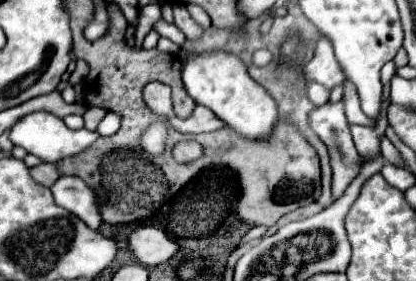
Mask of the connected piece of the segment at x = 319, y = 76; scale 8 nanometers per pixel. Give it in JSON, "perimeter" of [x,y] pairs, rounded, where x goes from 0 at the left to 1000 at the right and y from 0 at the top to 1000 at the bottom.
{"perimeter":[[[781,125],[762,146],[757,196],[728,238],[728,260],[733,260],[738,288],[762,288],[762,295],[781,302],[786,317],[800,317],[805,302],[815,302],[815,295],[825,295],[834,281],[825,246],[815,238],[810,210],[805,210],[800,160],[796,160],[796,146]]]}

